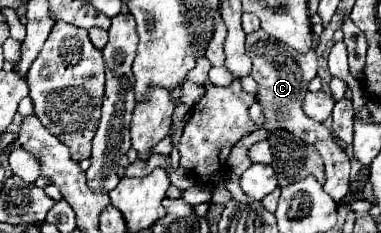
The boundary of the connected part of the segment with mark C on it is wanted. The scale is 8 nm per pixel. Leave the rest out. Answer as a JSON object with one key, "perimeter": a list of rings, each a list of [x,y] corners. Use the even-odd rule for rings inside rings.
{"perimeter":[[[257,29],[247,35],[245,51],[253,61],[251,77],[257,81],[257,101],[263,113],[263,127],[267,131],[285,129],[295,137],[303,139],[305,143],[313,145],[325,161],[327,181],[323,189],[335,201],[341,201],[349,191],[349,157],[345,153],[345,147],[335,139],[335,135],[323,123],[309,119],[303,111],[303,97],[309,91],[307,85],[317,75],[315,51],[309,51],[307,55],[299,55],[297,51],[291,51],[291,47],[283,47],[283,43],[271,39],[271,35],[267,35],[263,29]]]}

